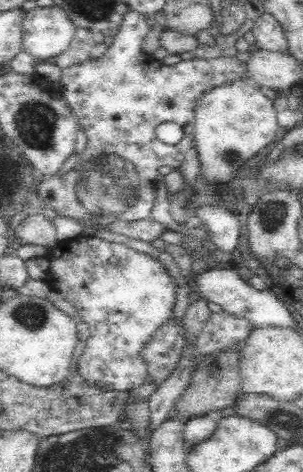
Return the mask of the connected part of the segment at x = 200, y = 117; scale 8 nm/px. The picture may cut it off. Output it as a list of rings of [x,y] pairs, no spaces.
[[[248,79],[213,87],[200,97],[200,106],[195,108],[194,140],[202,164],[200,176],[211,183],[229,183],[246,161],[275,142],[278,129],[277,112],[273,101]]]

